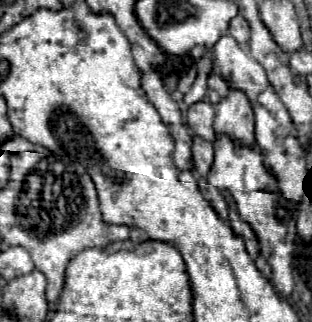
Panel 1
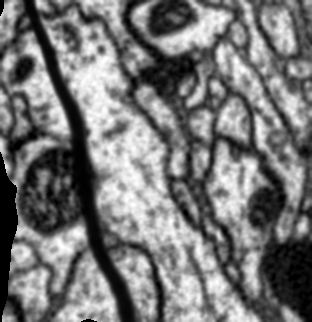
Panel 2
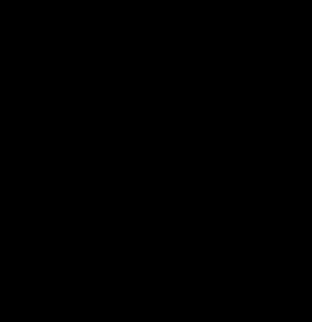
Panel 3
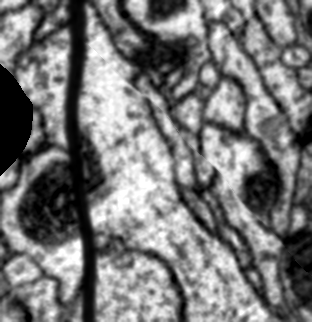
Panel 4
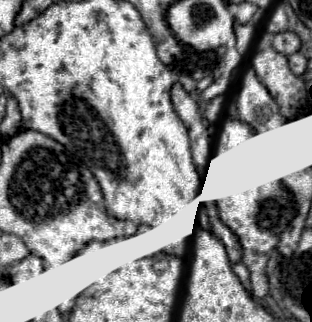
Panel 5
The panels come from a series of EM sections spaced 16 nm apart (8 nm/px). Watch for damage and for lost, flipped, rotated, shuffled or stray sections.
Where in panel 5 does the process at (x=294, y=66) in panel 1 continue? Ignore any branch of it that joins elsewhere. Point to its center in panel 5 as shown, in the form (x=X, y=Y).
(x=286, y=42)

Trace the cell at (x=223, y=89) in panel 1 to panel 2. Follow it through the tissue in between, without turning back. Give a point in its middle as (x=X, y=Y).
(x=217, y=87)

